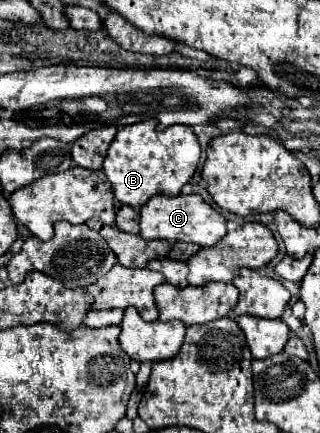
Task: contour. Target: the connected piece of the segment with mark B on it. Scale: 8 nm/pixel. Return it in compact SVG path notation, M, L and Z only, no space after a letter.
M141 120L123 126L117 132L115 140L107 150L103 172L113 188L117 202L139 208L155 194L179 196L181 186L187 184L195 174L199 158L201 148L197 144L197 136L189 126L161 126L159 122Z

